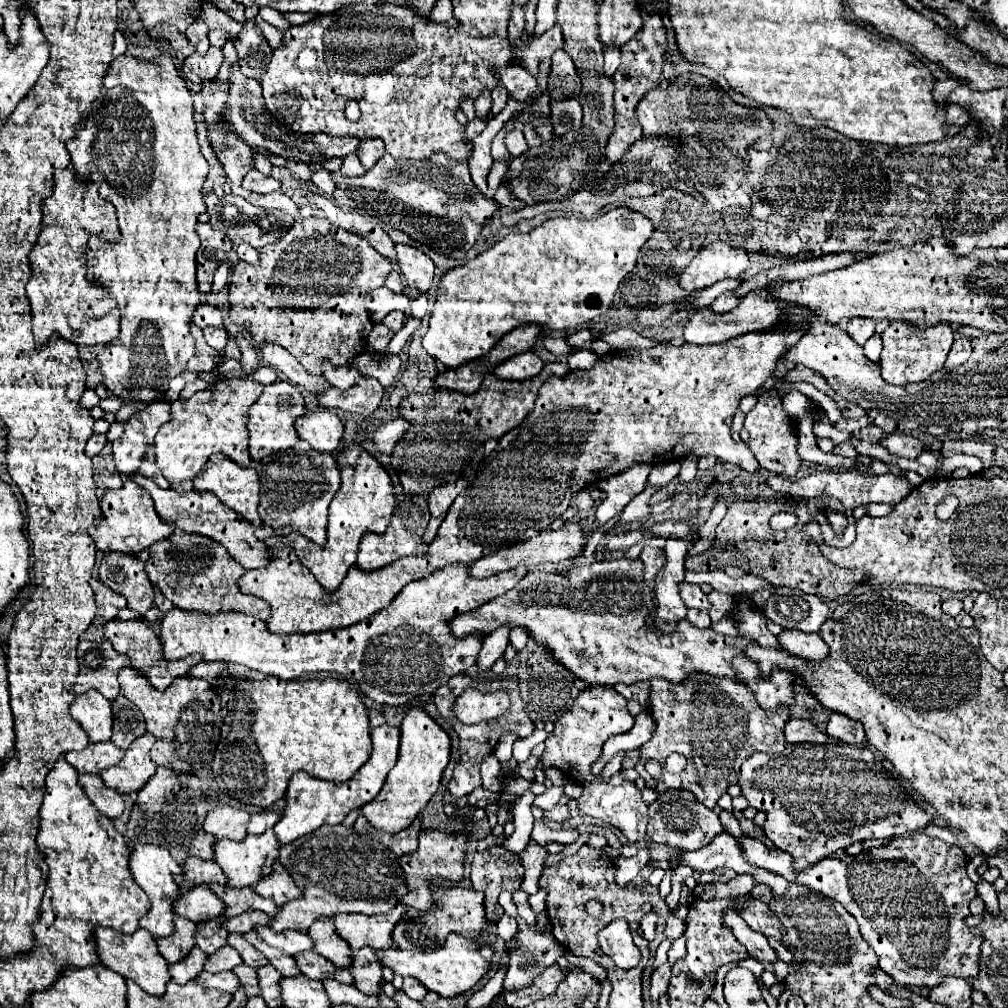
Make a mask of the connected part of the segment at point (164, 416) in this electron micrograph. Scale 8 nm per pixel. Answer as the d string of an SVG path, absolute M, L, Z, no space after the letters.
M152 402L146 410L136 412L126 420L124 434L112 442L114 462L118 472L132 474L140 466L140 458L148 444L154 442L158 428L170 420L170 402Z

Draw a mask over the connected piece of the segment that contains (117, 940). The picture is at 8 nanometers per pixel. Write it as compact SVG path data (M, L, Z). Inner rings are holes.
M98 926L94 930L94 940L96 940L96 954L104 966L108 966L110 970L118 972L124 978L134 980L148 994L160 996L166 990L166 982L170 980L168 966L166 966L166 960L160 956L156 948L156 940L150 936L150 932L138 928L132 936L128 936L114 928Z

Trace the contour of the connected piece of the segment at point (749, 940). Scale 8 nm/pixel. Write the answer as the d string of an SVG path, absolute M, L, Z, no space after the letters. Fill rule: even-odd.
M726 912L726 924L730 924L730 930L734 930L734 936L738 936L738 942L746 946L752 958L764 964L764 968L774 966L780 958L776 950L768 944L768 938L760 932L754 932L736 912Z

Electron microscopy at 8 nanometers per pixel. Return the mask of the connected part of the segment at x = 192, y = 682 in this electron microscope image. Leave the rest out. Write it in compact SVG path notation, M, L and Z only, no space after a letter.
M132 666L122 668L118 680L120 694L126 694L126 698L142 710L146 730L156 736L156 744L152 748L154 764L174 768L174 772L178 774L194 774L196 770L212 766L222 728L220 696L212 684L208 684L206 680L182 676L162 692L152 688L150 680L144 674L136 672Z

